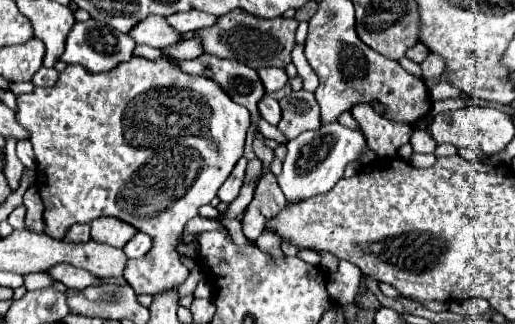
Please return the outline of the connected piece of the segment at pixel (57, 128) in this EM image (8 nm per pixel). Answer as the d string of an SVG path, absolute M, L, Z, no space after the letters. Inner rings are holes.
M131 58L127 62L121 62L119 66L115 66L115 70L109 70L109 74L87 74L87 70L83 70L83 66L67 66L61 74L55 86L51 88L35 88L29 94L19 94L17 96L17 122L29 132L29 140L33 144L35 150L35 158L37 158L37 188L45 206L43 212L43 220L45 220L45 232L51 238L61 240L63 234L67 232L67 228L75 222L81 224L89 224L95 218L101 216L115 216L123 222L129 222L131 226L135 226L139 232L145 232L153 238L153 248L145 258L139 260L129 260L123 278L133 286L133 290L137 294L161 294L167 290L177 290L189 276L189 270L181 264L179 260L179 252L175 250L177 246L177 236L181 234L181 230L185 228L185 224L197 216L197 208L203 204L209 204L219 186L227 180L227 176L231 174L233 166L237 164L237 160L243 156L243 146L245 146L245 136L247 130L251 126L251 116L249 110L235 104L231 100L231 96L211 78L203 78L197 74L187 74L183 70L179 70L179 66L175 66L171 60L165 58L157 58L157 62L151 62L147 58Z

